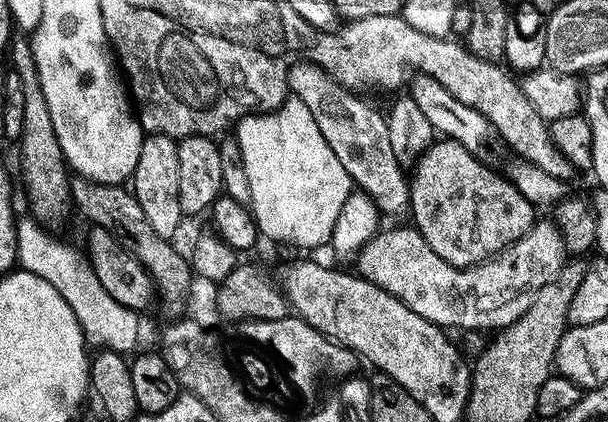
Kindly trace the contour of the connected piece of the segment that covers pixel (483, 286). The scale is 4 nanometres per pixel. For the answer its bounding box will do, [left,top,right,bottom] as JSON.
[354,218,565,333]

